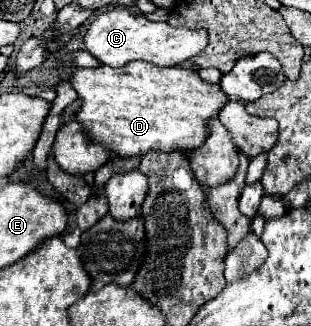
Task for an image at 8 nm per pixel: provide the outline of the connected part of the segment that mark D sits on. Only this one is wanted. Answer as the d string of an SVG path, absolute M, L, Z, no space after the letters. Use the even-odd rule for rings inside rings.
M147 61L127 63L125 67L113 69L101 65L97 69L77 69L71 75L71 85L83 101L75 119L85 127L87 135L95 143L103 143L113 149L119 157L143 155L145 151L193 151L201 147L209 137L209 121L219 117L219 111L229 103L229 95L223 93L219 83L207 83L197 71L185 67L157 67Z

